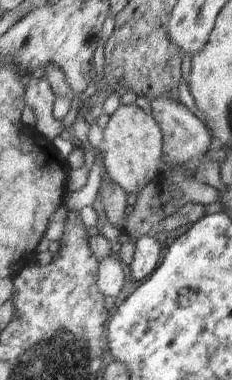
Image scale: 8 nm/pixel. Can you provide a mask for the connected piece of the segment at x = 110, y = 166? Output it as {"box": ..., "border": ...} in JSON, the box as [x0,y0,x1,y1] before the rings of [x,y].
{"box":[100,106,162,196],"border":[[[139,106],[117,108],[105,130],[100,150],[104,160],[103,169],[110,179],[129,194],[139,196],[141,191],[159,174],[158,164],[162,156],[162,130],[152,115],[146,114]]]}

